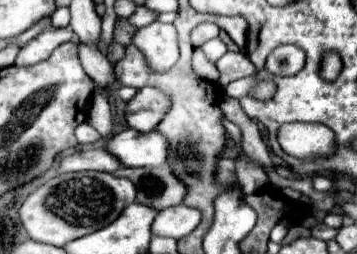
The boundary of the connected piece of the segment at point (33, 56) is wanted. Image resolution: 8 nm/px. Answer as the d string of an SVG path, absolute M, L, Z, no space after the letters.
M46 28L42 34L38 34L34 40L30 40L18 54L16 58L16 66L32 66L36 62L42 62L46 60L52 50L60 44L64 44L66 40L72 40L72 30L70 28L64 28L64 30L58 30L58 28Z

